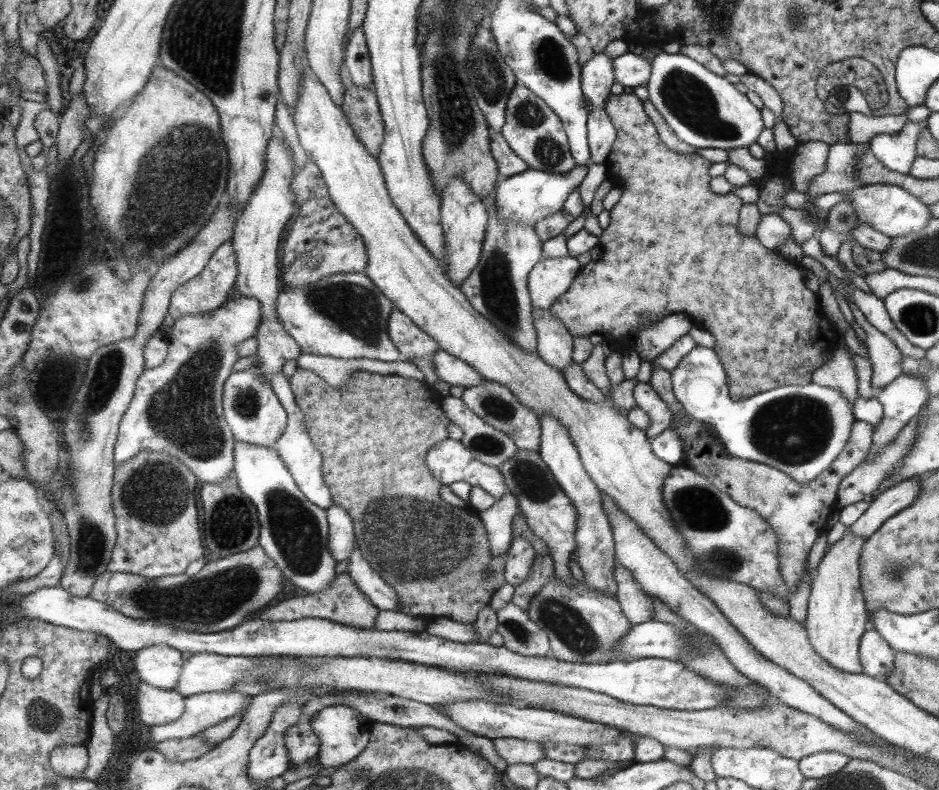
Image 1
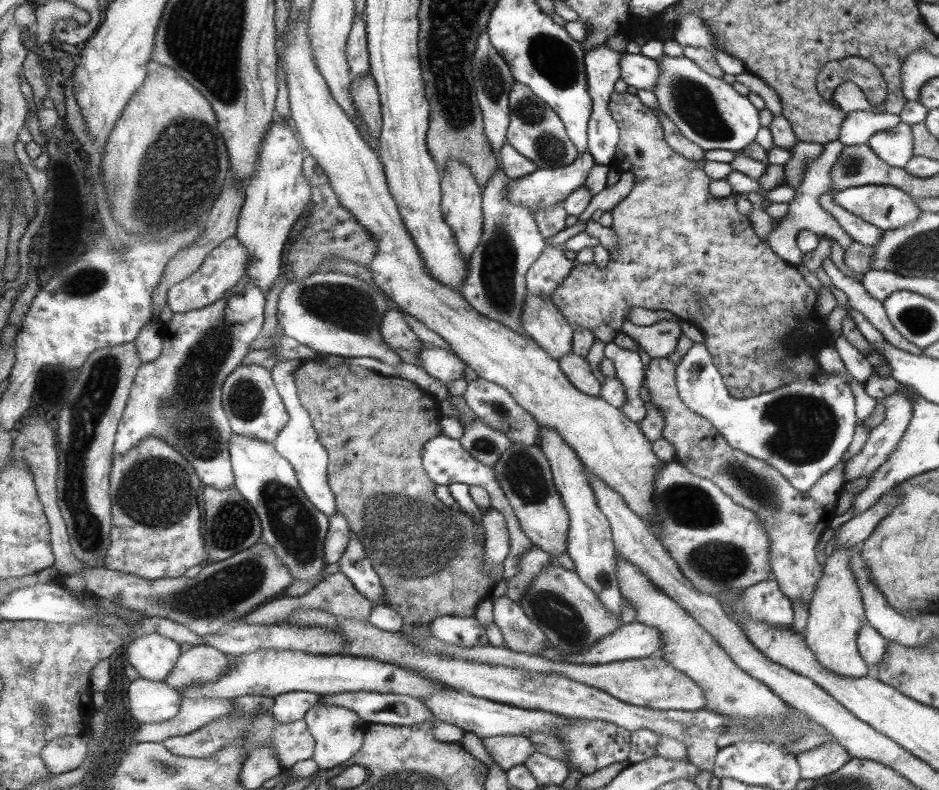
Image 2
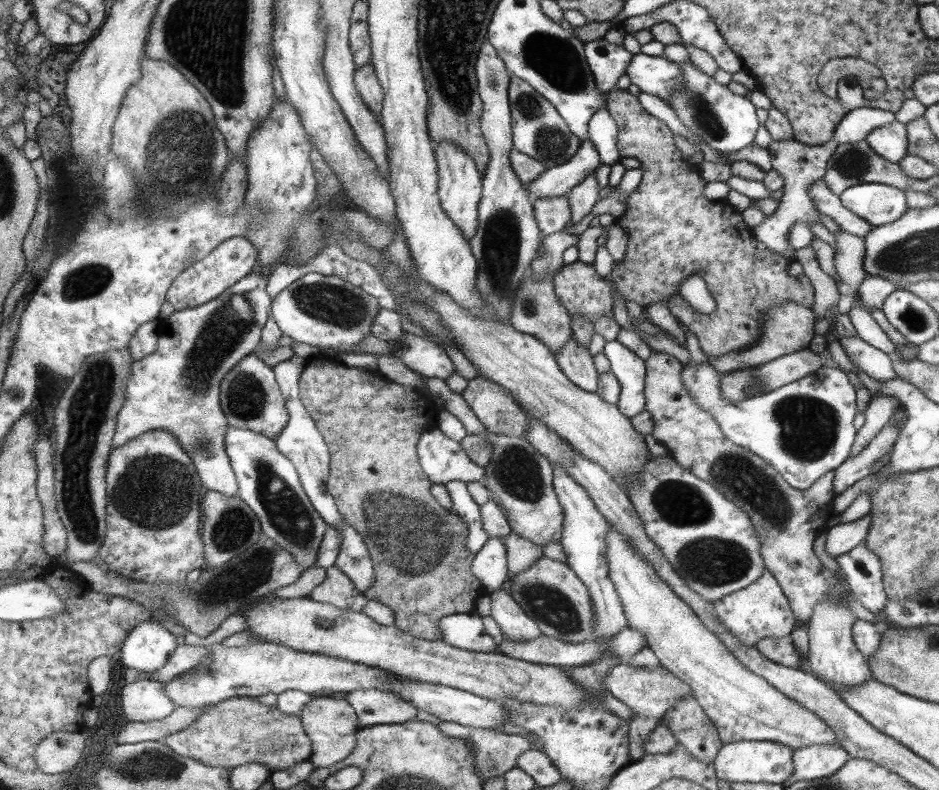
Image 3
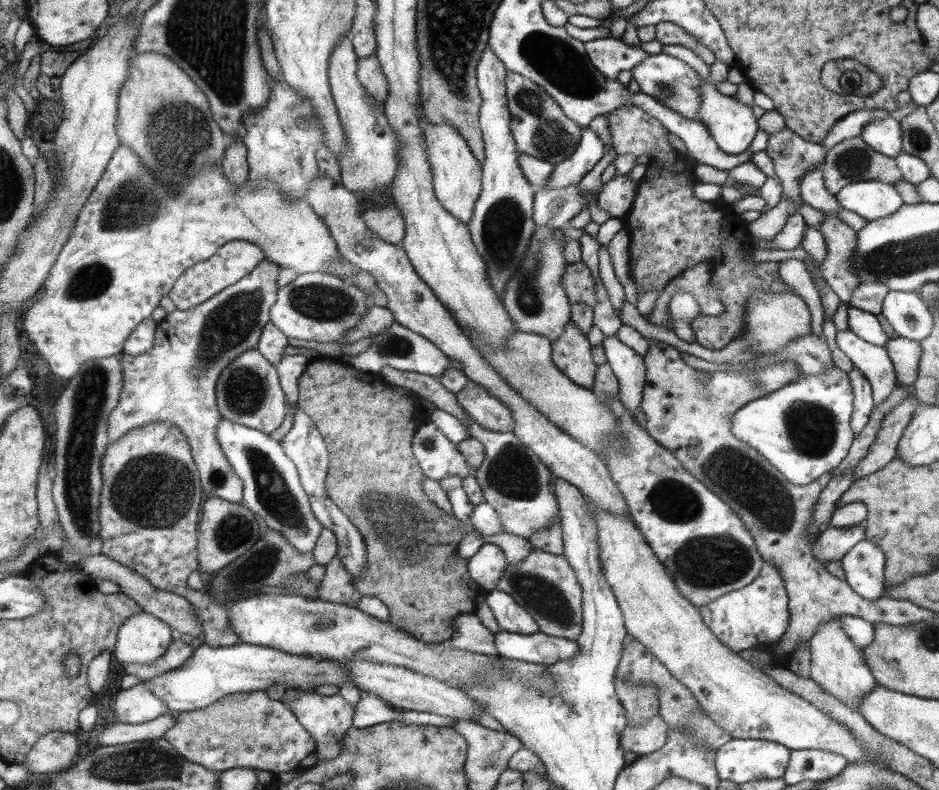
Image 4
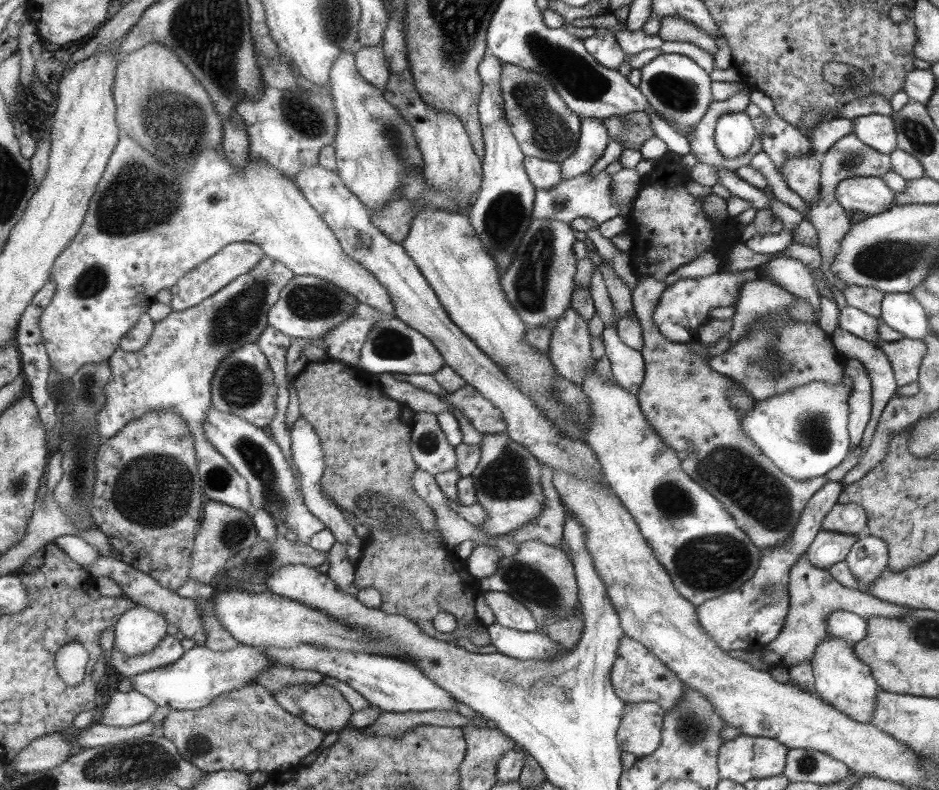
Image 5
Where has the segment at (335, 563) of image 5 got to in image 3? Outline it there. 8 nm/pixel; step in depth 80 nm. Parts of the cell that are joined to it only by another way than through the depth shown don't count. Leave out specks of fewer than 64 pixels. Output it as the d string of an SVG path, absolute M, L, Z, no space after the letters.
M335 566L326 569L324 580L311 590L309 600L336 605L337 608L362 612L366 598L359 593L353 583Z

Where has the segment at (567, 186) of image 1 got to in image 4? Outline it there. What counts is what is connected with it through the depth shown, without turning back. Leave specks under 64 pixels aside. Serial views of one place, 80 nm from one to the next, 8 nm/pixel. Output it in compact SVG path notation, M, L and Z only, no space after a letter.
M581 128L578 147L568 159L552 166L545 186L565 188L570 184L578 184L604 153L604 145L597 138L597 133L590 128Z

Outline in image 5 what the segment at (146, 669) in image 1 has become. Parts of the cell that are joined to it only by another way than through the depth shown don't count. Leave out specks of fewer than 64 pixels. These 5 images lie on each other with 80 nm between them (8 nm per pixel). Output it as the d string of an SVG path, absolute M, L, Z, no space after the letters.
M136 604L115 626L116 643L127 656L147 654L156 648L165 636L165 619L160 613Z

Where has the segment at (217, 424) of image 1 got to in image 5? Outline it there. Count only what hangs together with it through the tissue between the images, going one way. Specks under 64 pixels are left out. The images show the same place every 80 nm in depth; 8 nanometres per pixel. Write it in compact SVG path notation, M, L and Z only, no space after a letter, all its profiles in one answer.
M263 256L251 271L228 283L197 307L171 312L156 322L151 339L141 350L117 350L109 359L113 379L105 389L108 403L98 414L102 438L114 438L130 422L150 412L176 412L181 420L187 421L194 437L199 479L205 496L250 513L251 495L247 481L205 440L204 420L212 406L212 379L220 362L237 349L256 343L261 332L268 327L267 313L278 300L278 291L294 276L287 265Z

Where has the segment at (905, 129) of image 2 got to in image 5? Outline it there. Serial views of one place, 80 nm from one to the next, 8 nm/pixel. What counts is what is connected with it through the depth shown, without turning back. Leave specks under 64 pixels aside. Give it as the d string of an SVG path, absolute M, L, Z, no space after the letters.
M867 115L854 118L851 133L879 154L889 155L898 148L896 125L891 116Z

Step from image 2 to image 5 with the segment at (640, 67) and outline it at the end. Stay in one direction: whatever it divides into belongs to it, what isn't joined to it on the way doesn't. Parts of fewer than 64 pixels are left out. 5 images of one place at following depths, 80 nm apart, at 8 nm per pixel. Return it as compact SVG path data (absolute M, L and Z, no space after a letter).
M661 52L641 67L639 72L638 88L647 97L649 106L686 138L713 101L709 75L686 56Z

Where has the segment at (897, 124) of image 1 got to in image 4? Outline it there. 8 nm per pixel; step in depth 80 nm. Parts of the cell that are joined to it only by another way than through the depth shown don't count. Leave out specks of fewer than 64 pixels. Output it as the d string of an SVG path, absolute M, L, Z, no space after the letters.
M862 109L842 116L825 135L821 143L825 150L839 144L842 140L859 137L862 126L874 118L887 118L888 112L882 109Z

